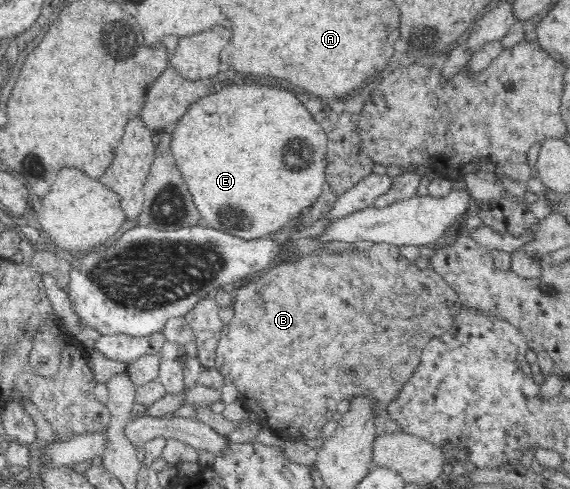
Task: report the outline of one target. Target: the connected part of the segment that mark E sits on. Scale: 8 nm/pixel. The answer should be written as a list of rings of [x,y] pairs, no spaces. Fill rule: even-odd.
[[[233,84],[213,96],[201,97],[183,114],[183,118],[171,127],[171,152],[207,227],[223,232],[229,230],[229,226],[219,224],[219,214],[225,206],[237,206],[243,212],[251,214],[265,204],[273,206],[283,200],[287,202],[287,220],[300,216],[305,209],[305,200],[299,200],[297,190],[301,190],[299,186],[301,182],[305,182],[307,172],[287,170],[281,150],[285,150],[285,142],[295,138],[297,132],[305,130],[303,124],[313,124],[313,115],[303,108],[303,104],[291,92],[253,84]]]

